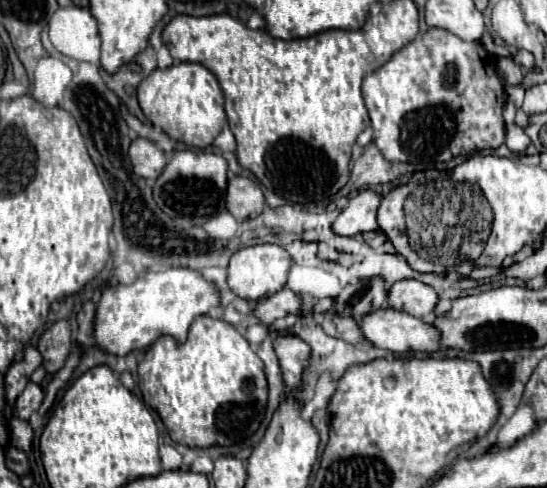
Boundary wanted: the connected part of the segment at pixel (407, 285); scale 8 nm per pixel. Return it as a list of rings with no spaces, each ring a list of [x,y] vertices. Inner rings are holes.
[[[405,279],[397,281],[387,289],[387,303],[393,309],[403,309],[405,313],[411,313],[413,317],[427,317],[435,305],[437,305],[437,293],[429,285]]]

